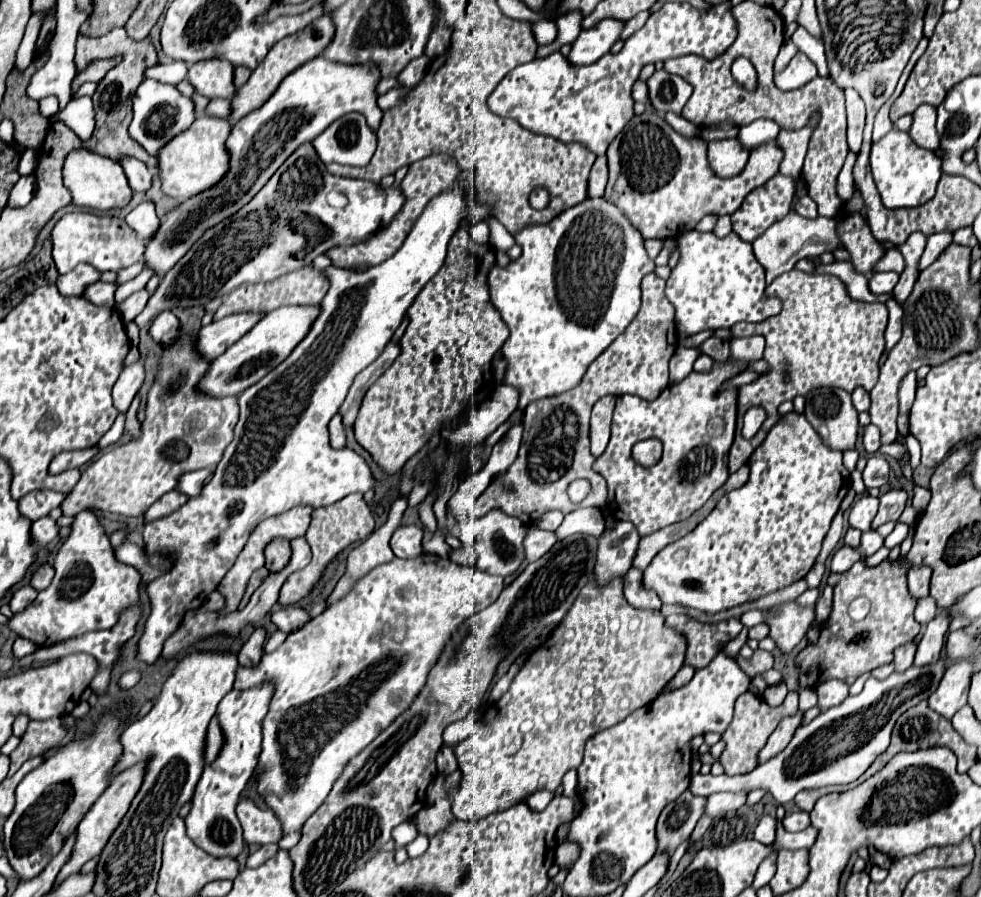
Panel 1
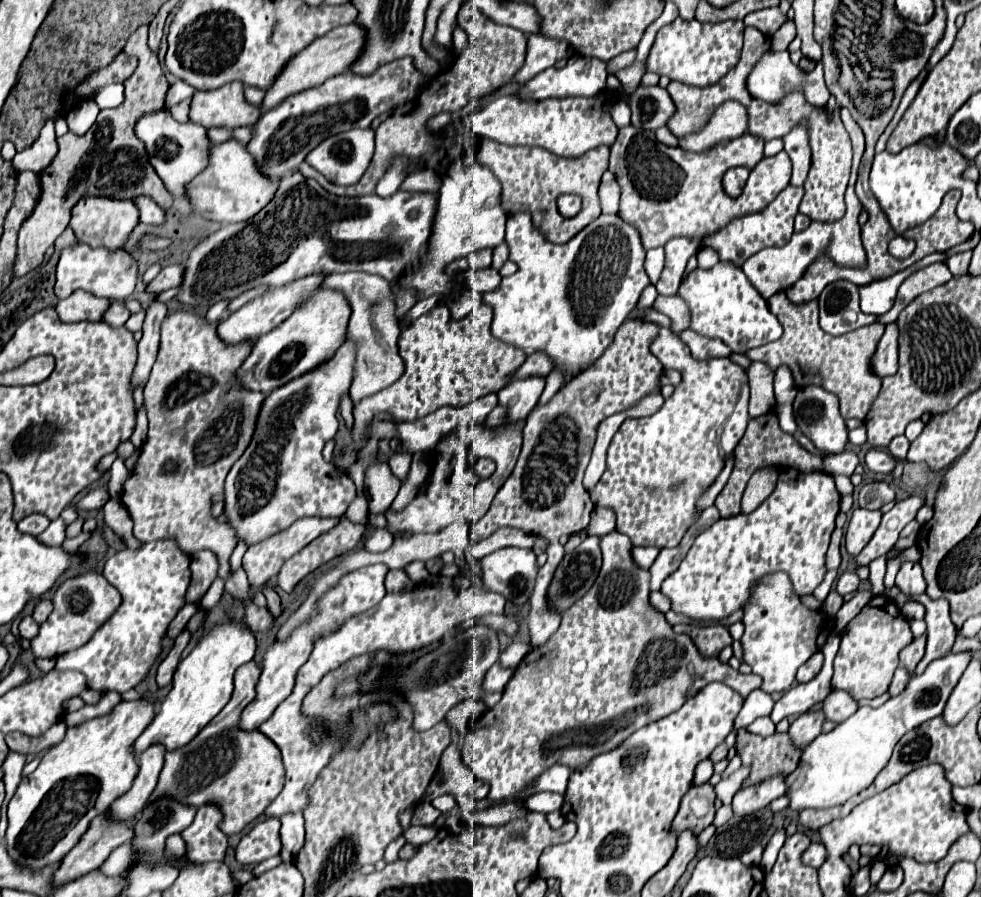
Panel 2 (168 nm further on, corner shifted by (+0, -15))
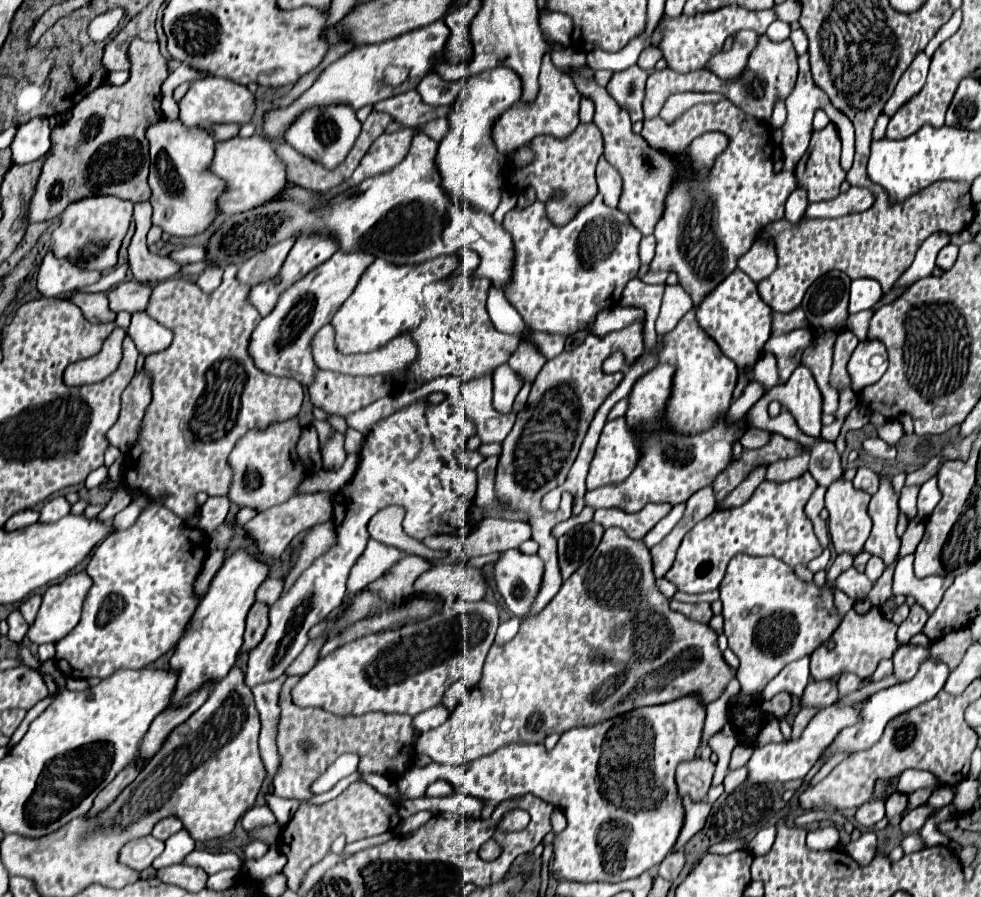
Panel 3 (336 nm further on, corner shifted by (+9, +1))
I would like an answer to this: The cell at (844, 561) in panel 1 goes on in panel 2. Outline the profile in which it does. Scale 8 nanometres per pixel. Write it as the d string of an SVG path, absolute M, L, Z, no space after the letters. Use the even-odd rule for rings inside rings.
M845 572L841 578L839 578L839 582L837 582L837 592L841 594L841 596L845 596L845 594L851 594L851 592L855 592L857 588L859 588L859 576L855 574L855 572Z

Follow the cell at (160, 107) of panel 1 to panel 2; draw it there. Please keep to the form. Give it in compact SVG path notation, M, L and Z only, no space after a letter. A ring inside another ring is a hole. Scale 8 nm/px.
M165 110L159 112L151 112L147 116L143 116L137 122L135 128L139 140L145 142L151 166L155 168L155 172L159 174L159 178L163 180L165 188L173 194L173 198L183 198L185 196L185 186L207 168L209 164L209 150L211 150L211 142L207 138L207 130L199 124L193 122L177 122L171 118L171 114Z

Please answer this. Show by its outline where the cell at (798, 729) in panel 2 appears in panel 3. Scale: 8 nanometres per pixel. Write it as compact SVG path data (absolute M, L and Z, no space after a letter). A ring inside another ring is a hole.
M822 680L822 682L810 682L806 686L800 698L800 706L822 710L826 706L832 706L836 700L838 700L838 690L834 688L834 682Z

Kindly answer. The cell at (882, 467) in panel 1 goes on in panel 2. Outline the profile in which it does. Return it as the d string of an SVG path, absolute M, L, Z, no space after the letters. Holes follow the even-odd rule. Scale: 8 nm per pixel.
M871 482L871 484L865 484L861 490L859 490L859 506L861 508L867 508L867 510L879 510L883 504L891 502L895 498L895 492L889 484L885 482Z

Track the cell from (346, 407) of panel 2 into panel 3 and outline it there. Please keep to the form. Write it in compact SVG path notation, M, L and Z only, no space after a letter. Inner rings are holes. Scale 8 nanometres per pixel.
M338 250L330 260L308 272L302 280L292 284L278 300L274 310L262 318L250 338L248 354L252 356L254 364L268 374L286 376L298 380L304 386L314 382L318 366L312 358L312 340L316 332L332 320L344 300L356 288L366 264L372 264L374 256L364 252L342 252Z

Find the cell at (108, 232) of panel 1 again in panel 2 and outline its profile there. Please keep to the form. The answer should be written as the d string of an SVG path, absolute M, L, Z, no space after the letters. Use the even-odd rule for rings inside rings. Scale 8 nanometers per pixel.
M73 244L61 252L57 264L57 282L55 282L55 296L67 298L75 290L91 292L99 298L109 300L125 300L137 282L137 262L129 256L129 252L119 250L111 252L107 248L89 248L87 244Z

